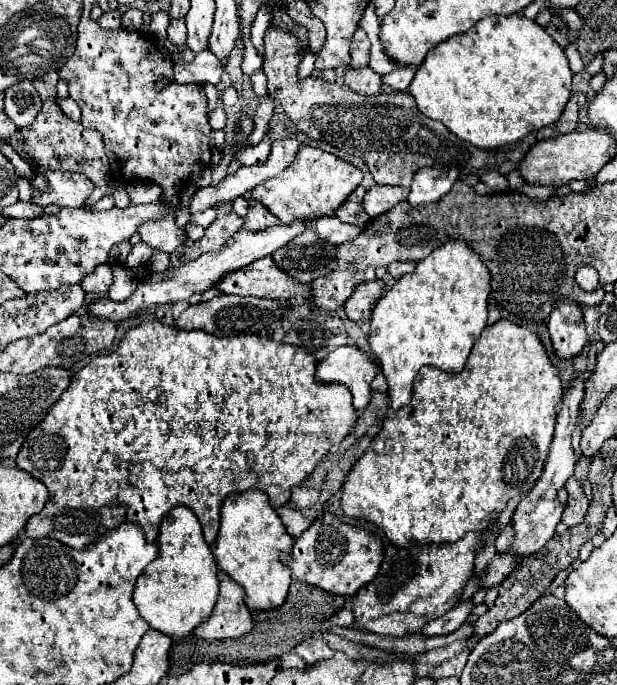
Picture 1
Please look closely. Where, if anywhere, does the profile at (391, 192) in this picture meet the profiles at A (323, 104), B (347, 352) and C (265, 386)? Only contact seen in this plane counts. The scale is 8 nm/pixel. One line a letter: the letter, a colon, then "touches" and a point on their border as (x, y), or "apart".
A: touches (392, 185)
B: apart
C: apart

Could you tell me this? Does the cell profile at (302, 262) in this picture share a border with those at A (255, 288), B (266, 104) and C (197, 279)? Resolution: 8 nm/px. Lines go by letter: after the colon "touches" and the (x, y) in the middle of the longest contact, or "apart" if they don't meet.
A: touches (287, 272)
B: apart
C: touches (291, 239)

